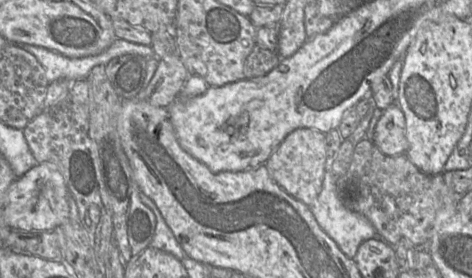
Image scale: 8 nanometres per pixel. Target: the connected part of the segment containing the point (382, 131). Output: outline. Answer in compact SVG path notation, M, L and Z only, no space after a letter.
M397 102L383 111L374 130L373 142L387 156L406 154L406 120Z

